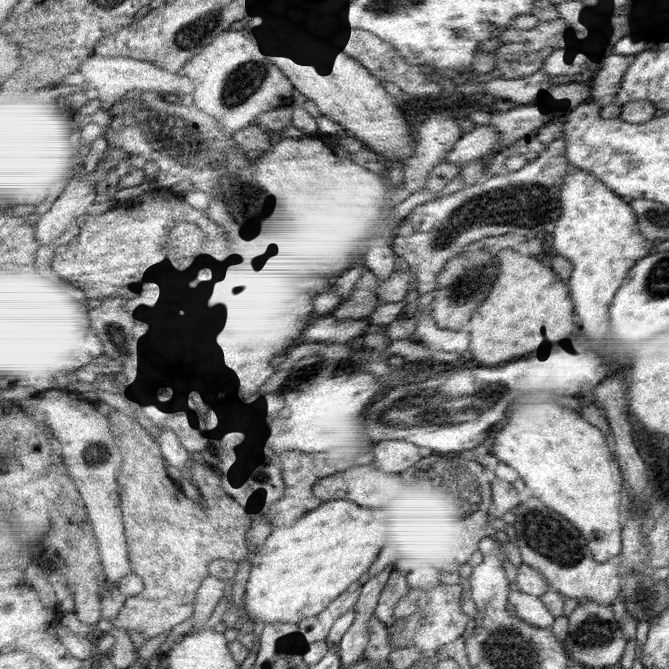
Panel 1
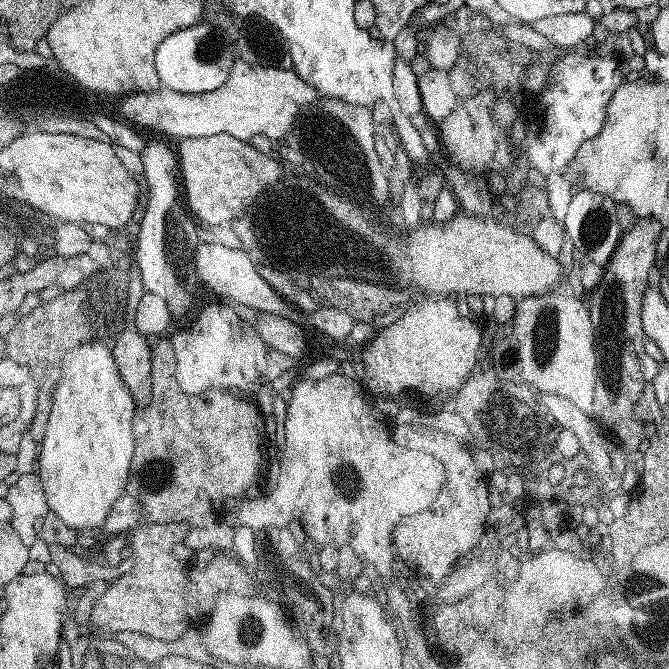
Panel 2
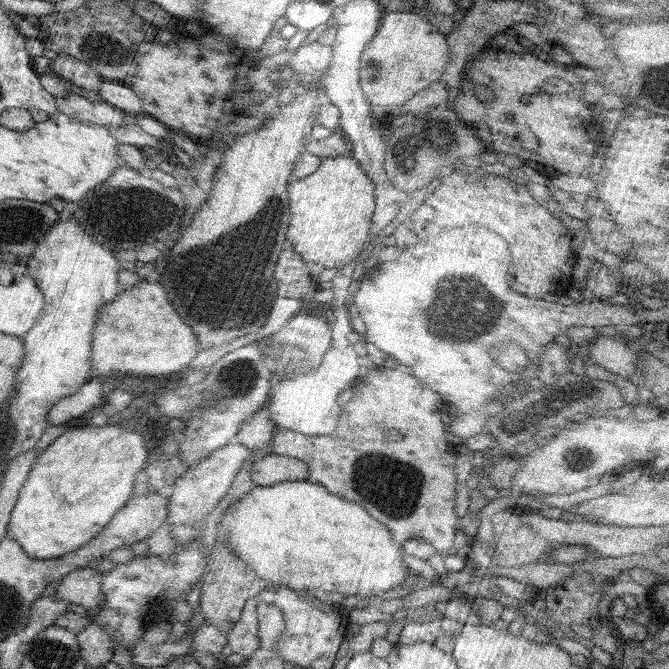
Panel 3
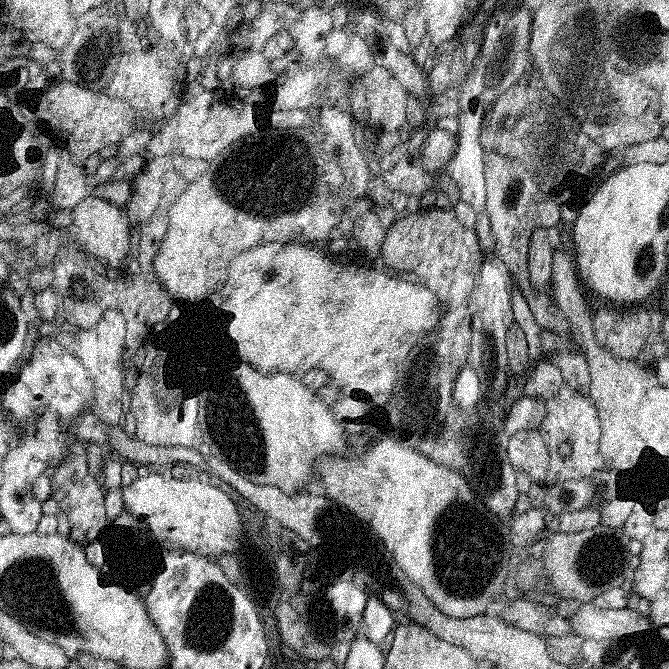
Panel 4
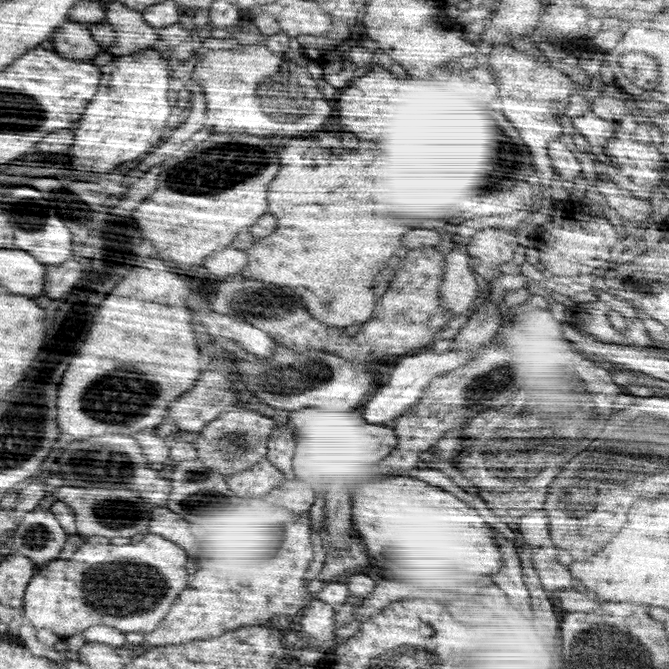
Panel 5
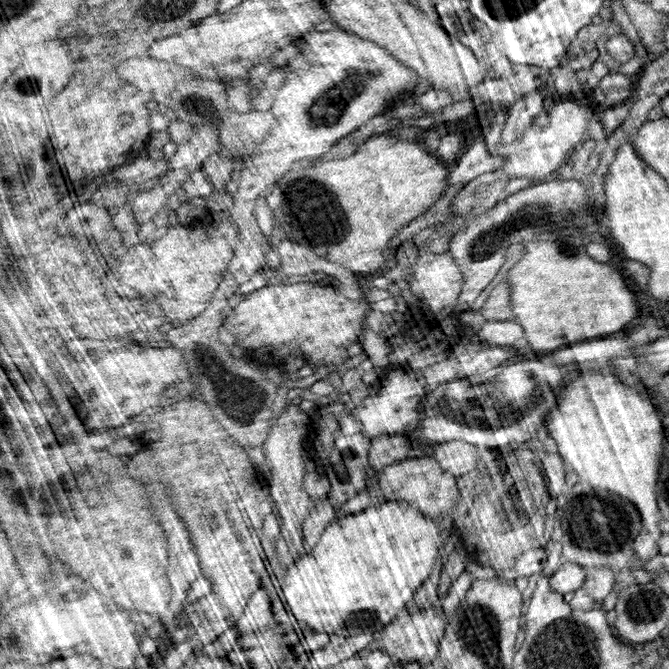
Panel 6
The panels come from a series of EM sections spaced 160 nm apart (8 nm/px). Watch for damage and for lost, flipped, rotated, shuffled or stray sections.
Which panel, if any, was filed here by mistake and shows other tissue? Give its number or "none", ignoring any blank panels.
none

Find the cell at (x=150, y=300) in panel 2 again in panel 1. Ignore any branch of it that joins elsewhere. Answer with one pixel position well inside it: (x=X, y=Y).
(x=395, y=456)

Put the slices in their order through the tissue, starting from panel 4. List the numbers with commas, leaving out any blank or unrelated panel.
4, 5, 6, 1, 2, 3

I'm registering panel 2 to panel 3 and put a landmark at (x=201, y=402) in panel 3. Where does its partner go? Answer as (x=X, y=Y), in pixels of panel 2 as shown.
(x=166, y=239)

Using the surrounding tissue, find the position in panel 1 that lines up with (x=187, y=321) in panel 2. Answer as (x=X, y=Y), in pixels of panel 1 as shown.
(x=379, y=419)

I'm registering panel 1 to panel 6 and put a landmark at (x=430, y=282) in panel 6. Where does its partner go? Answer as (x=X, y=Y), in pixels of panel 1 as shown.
(x=385, y=281)

